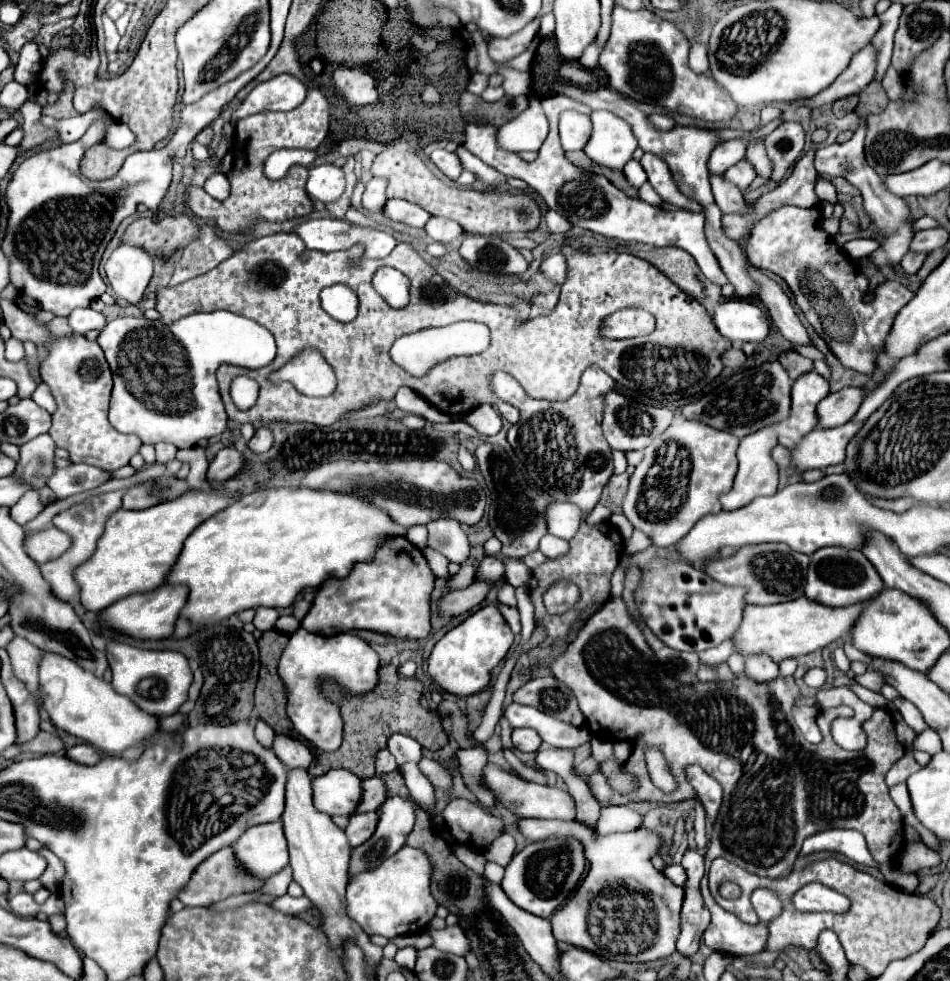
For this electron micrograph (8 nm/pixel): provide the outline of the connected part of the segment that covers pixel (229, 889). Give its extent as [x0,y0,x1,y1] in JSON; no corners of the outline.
[178,847,260,907]

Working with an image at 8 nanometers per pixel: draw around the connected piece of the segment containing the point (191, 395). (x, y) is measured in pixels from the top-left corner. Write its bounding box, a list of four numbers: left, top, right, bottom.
[98,311,276,449]

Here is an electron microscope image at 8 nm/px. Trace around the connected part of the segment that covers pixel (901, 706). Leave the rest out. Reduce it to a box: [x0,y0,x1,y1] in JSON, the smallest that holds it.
[894,699,928,733]

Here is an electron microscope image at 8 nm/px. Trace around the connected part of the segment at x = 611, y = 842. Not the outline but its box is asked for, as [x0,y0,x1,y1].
[518,819,684,963]

